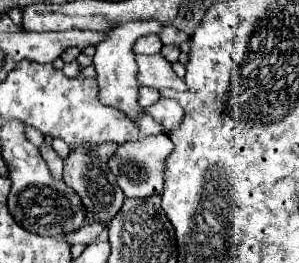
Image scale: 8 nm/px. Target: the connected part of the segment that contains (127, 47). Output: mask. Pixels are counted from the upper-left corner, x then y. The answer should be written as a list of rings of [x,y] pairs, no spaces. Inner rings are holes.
[[[132,21],[132,23],[122,23],[120,27],[112,27],[108,31],[102,31],[104,39],[96,43],[96,53],[94,53],[94,67],[96,67],[96,81],[100,87],[100,99],[102,103],[116,107],[124,111],[130,119],[136,121],[138,113],[142,111],[140,105],[136,103],[138,99],[138,87],[140,83],[136,81],[138,65],[134,61],[134,43],[138,37],[148,35],[148,33],[158,33],[160,23],[158,21]]]

